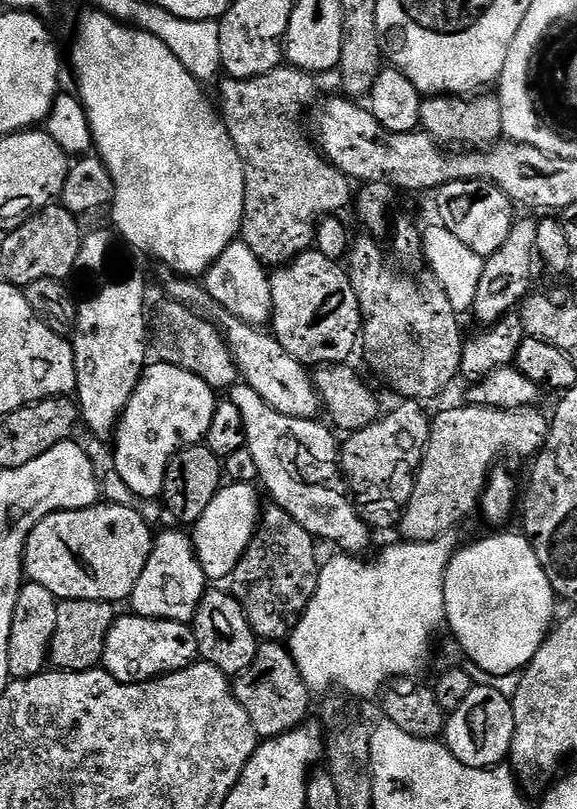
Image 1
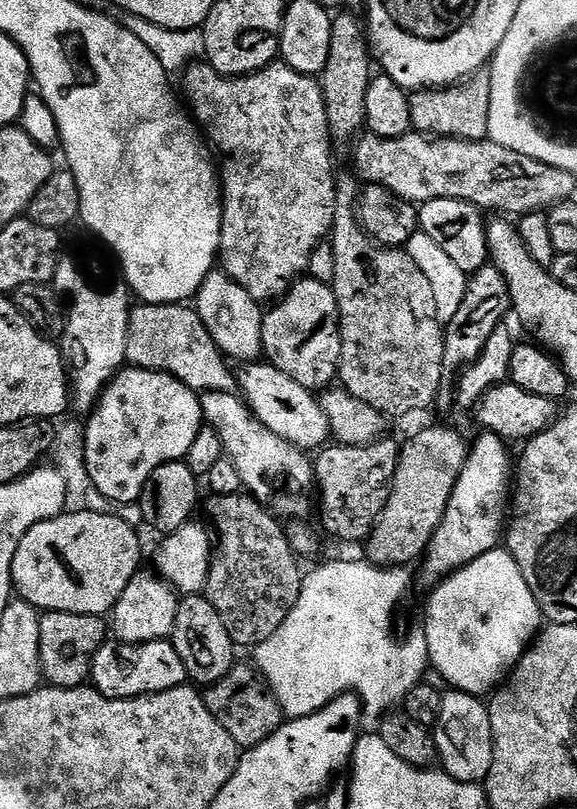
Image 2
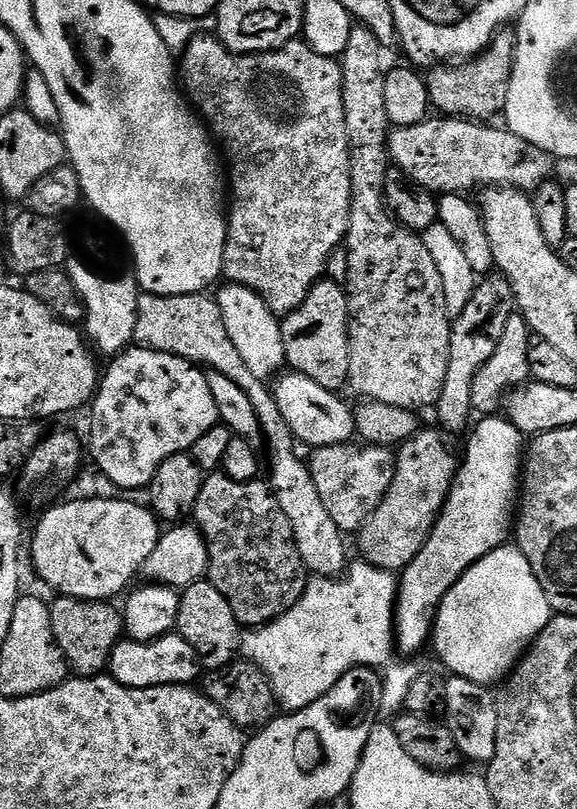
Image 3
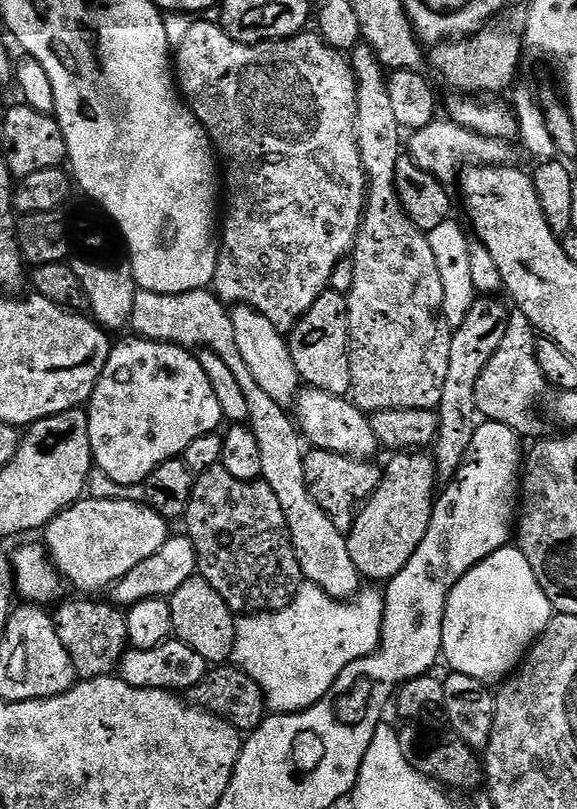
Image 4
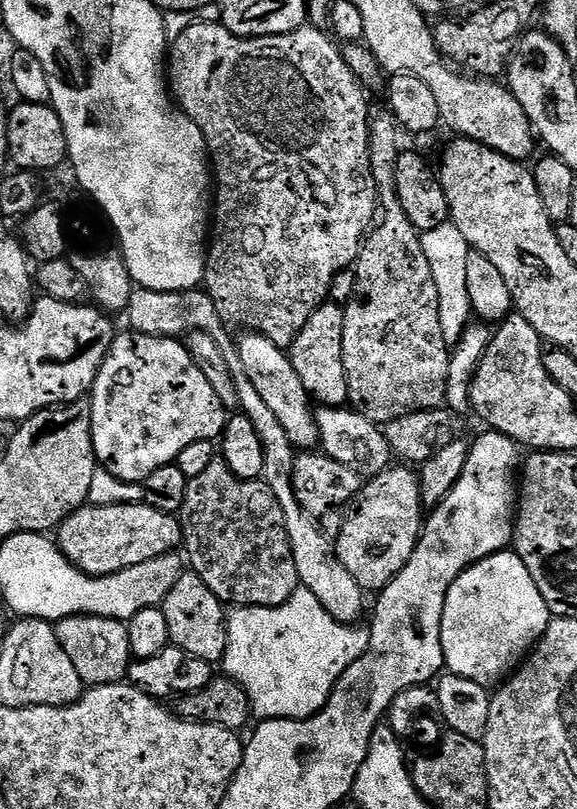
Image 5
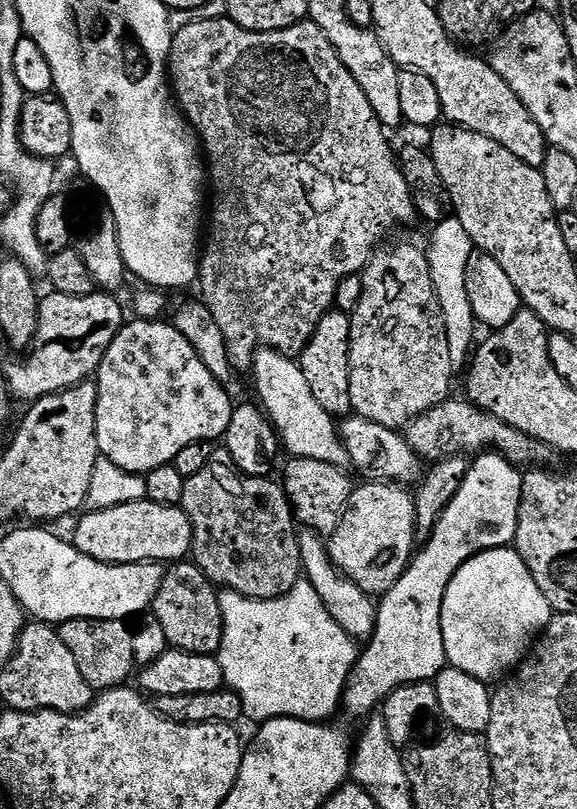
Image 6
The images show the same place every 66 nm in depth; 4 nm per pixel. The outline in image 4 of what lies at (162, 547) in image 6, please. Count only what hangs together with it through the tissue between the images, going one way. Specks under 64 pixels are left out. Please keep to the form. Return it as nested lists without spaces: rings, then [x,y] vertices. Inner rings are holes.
[[[81,498],[76,501],[75,504],[71,504],[65,512],[60,512],[56,515],[51,522],[48,523],[47,528],[43,529],[42,537],[44,536],[43,543],[46,545],[47,553],[51,557],[52,563],[55,565],[55,569],[59,572],[60,576],[63,577],[65,581],[68,580],[76,588],[81,588],[81,593],[84,594],[100,594],[100,592],[105,588],[105,590],[111,589],[113,585],[119,583],[124,576],[129,574],[130,570],[134,566],[138,566],[140,562],[150,558],[151,555],[157,554],[158,550],[162,549],[162,546],[167,542],[170,537],[169,521],[165,520],[159,514],[155,512],[152,508],[149,508],[146,503],[140,503],[138,501],[124,501],[124,500],[101,500],[93,498]]]

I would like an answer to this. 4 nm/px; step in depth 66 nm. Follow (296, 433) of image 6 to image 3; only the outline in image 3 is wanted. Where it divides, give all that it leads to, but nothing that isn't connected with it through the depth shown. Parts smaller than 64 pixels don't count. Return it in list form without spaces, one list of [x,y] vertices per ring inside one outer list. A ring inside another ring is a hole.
[[[225,283],[218,294],[215,295],[215,301],[223,314],[226,332],[237,347],[238,354],[242,357],[242,362],[254,378],[269,381],[270,376],[277,377],[285,367],[287,360],[285,358],[285,344],[283,327],[277,318],[277,315],[270,311],[262,297],[250,290],[248,287],[242,287],[241,284]]]

